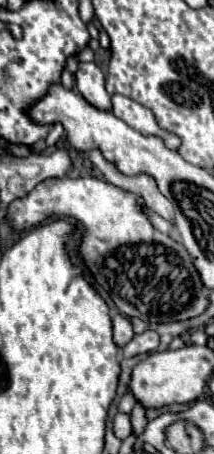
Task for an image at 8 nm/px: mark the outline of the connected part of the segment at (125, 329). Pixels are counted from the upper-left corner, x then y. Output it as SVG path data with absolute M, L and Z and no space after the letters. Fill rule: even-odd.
M115 315L113 317L113 341L117 347L127 345L133 339L133 329L131 329L131 321L123 315Z

